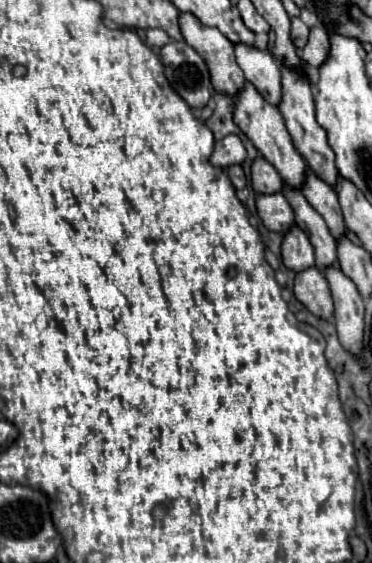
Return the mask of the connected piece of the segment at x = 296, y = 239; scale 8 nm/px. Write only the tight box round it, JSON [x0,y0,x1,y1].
[282,225,314,271]

